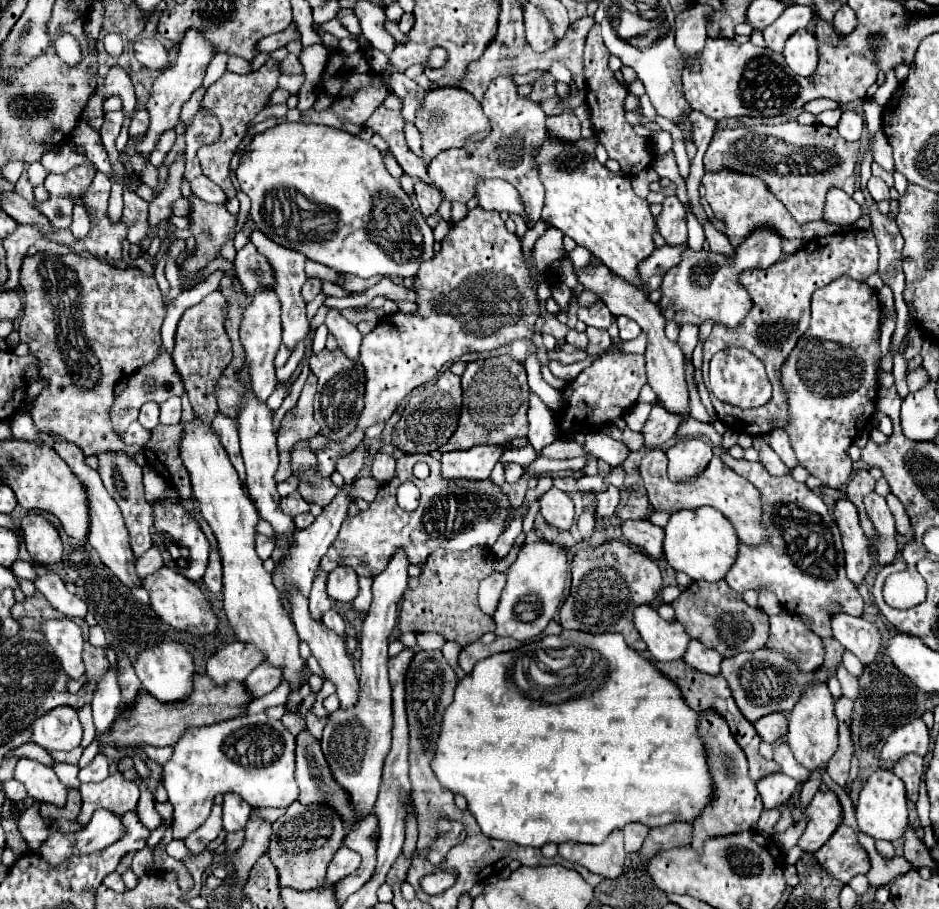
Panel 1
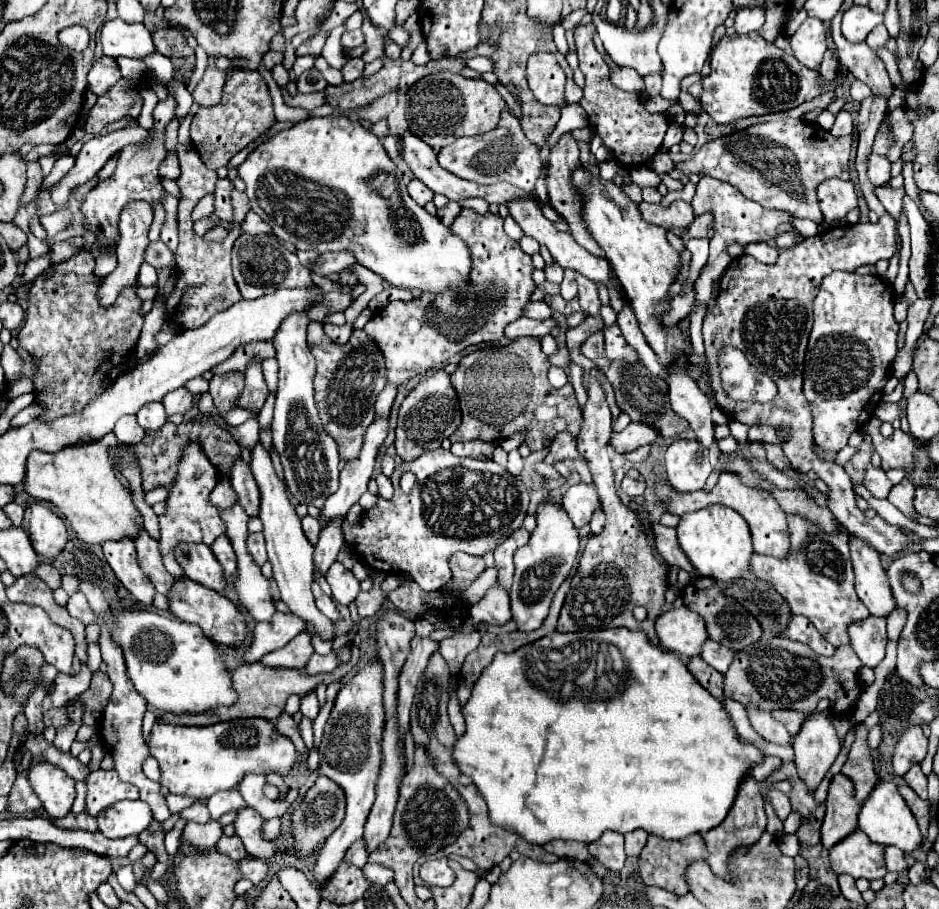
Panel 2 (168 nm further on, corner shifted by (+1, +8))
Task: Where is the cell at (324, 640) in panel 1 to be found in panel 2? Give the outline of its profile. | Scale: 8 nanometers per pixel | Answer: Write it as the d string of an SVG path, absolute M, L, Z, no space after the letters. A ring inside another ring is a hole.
M257 442L251 448L249 468L251 468L253 478L257 482L257 488L259 488L259 498L261 498L259 518L263 522L267 554L269 554L269 562L273 566L273 578L277 580L277 586L279 586L279 592L281 592L281 600L289 606L289 610L295 616L299 616L301 620L307 622L307 628L313 634L317 634L323 640L333 640L335 638L335 624L319 612L319 608L315 606L315 596L311 592L311 584L313 584L313 544L303 534L301 520L295 514L293 504L289 502L287 488L285 488L283 480L277 476L273 462L271 462L271 456L261 442Z

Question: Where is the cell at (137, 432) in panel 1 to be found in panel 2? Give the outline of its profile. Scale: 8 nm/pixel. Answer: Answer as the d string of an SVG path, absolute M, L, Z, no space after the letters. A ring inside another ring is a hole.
M125 416L125 418L121 418L121 420L115 424L113 432L115 432L117 440L123 442L123 444L137 444L137 442L141 442L143 436L145 436L145 430L139 426L137 416Z

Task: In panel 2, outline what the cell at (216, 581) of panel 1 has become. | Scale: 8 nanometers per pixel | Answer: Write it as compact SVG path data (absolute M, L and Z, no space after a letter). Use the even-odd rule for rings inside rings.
M219 536L219 538L213 542L211 550L213 550L215 558L221 562L223 572L225 572L225 578L235 576L235 572L237 572L237 570L235 570L235 564L237 564L237 560L235 560L235 554L233 554L233 548L231 548L231 542L227 540L227 536Z

